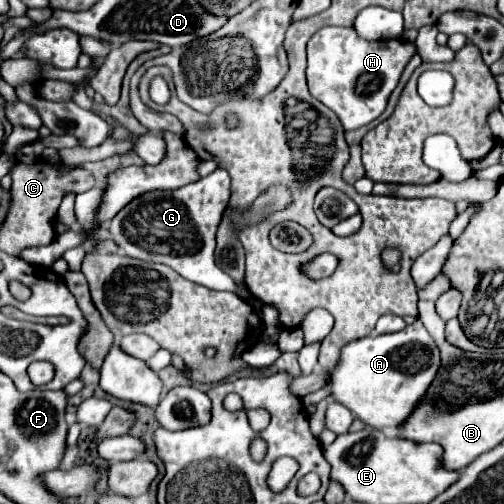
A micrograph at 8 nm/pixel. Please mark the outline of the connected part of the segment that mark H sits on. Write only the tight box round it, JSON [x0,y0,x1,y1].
[307,28,415,130]

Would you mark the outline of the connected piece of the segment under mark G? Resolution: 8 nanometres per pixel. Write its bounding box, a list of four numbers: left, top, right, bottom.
[109,168,249,300]

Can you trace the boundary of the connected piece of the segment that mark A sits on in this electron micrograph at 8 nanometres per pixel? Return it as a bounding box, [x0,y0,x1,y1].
[327,320,439,436]

